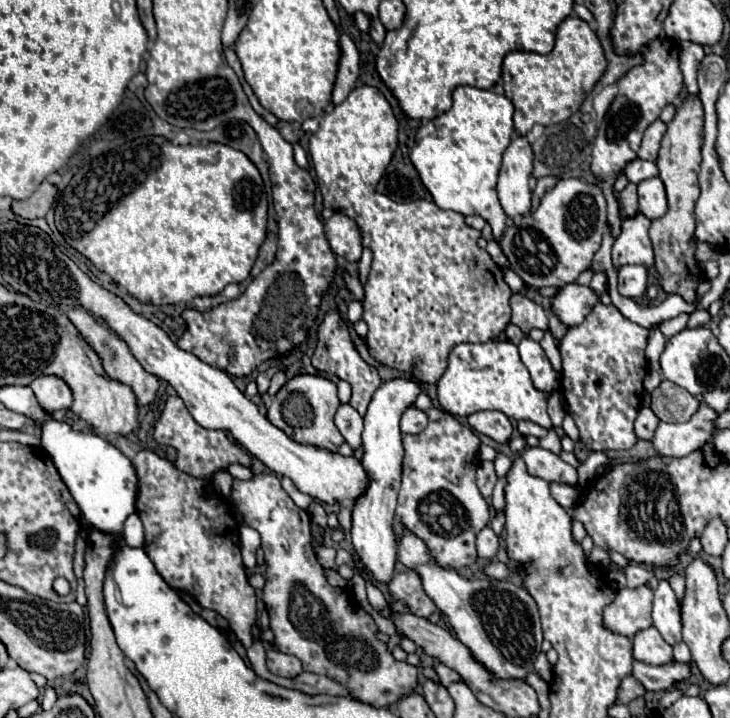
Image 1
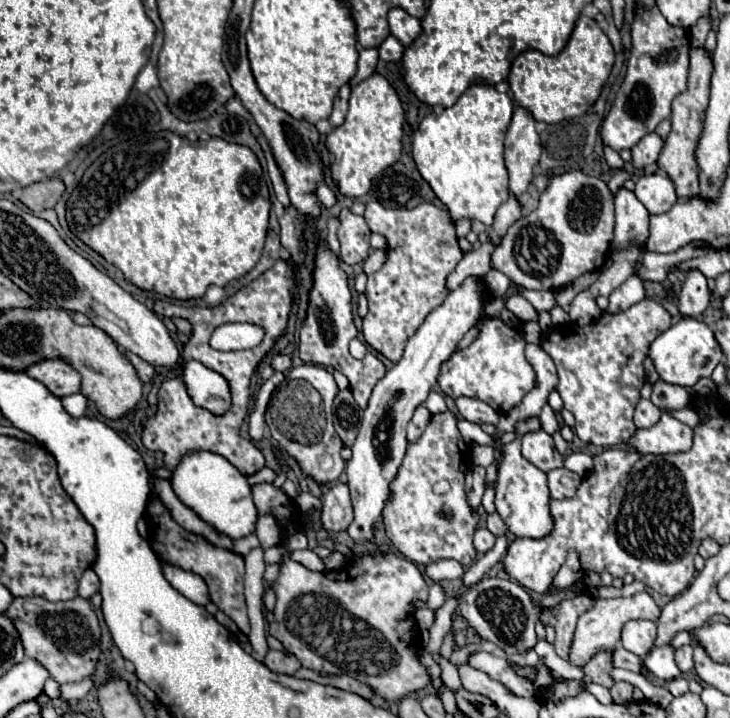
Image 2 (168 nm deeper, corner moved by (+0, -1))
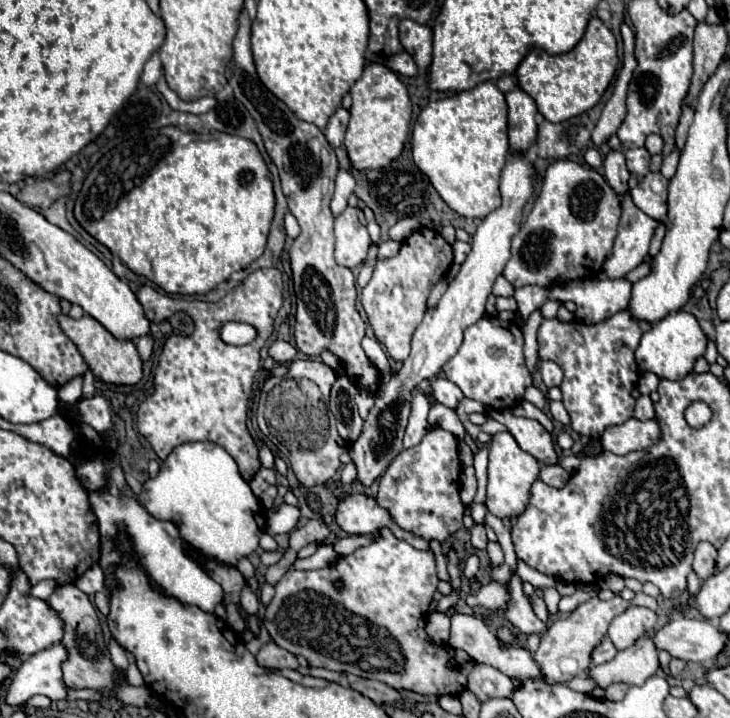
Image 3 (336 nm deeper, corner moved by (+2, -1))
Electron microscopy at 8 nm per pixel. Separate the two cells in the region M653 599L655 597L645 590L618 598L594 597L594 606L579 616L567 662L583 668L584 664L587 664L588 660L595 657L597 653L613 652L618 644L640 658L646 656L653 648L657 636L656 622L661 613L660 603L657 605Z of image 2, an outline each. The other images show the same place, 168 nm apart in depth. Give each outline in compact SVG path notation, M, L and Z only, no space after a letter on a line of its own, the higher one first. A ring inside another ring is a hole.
M645 590L634 593L634 595L625 594L618 598L594 597L594 606L579 616L567 662L575 667L583 668L584 664L587 664L588 660L595 657L597 653L613 652L616 645L620 644L623 625L631 619L657 622L661 613L661 605L660 603L657 605L653 599L655 597Z
M631 619L622 627L620 645L642 658L652 650L656 636L656 622L646 619Z

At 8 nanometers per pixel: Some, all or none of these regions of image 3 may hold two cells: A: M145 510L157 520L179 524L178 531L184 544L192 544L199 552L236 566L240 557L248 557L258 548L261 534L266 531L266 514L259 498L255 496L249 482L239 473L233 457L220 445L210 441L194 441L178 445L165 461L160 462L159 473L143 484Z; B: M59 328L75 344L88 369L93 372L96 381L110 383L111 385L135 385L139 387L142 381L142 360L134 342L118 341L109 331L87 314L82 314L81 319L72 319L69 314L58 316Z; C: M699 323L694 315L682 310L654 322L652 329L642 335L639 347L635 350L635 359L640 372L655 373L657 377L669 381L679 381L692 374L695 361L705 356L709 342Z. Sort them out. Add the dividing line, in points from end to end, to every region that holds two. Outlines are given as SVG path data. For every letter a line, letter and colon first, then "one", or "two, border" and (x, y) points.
A: one
B: one
C: one

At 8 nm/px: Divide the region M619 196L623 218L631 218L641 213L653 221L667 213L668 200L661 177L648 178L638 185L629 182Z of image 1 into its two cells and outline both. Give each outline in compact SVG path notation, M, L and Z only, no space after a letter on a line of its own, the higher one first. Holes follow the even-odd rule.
M661 177L648 178L637 185L639 213L649 220L662 218L667 213L668 200Z
M629 182L619 196L621 196L620 212L622 213L622 217L631 218L632 216L636 216L639 213L637 185Z

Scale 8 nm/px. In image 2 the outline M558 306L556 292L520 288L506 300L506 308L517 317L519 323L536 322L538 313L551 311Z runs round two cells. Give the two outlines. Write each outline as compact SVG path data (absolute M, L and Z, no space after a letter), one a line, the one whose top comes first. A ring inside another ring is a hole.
M520 288L517 290L516 294L524 297L528 303L531 303L535 311L541 313L541 311L551 311L558 306L556 300L556 292L552 290L532 290Z
M514 294L506 300L506 308L517 317L519 323L524 322L536 322L538 318L538 312L535 311L531 303L528 303L524 297L519 294Z

